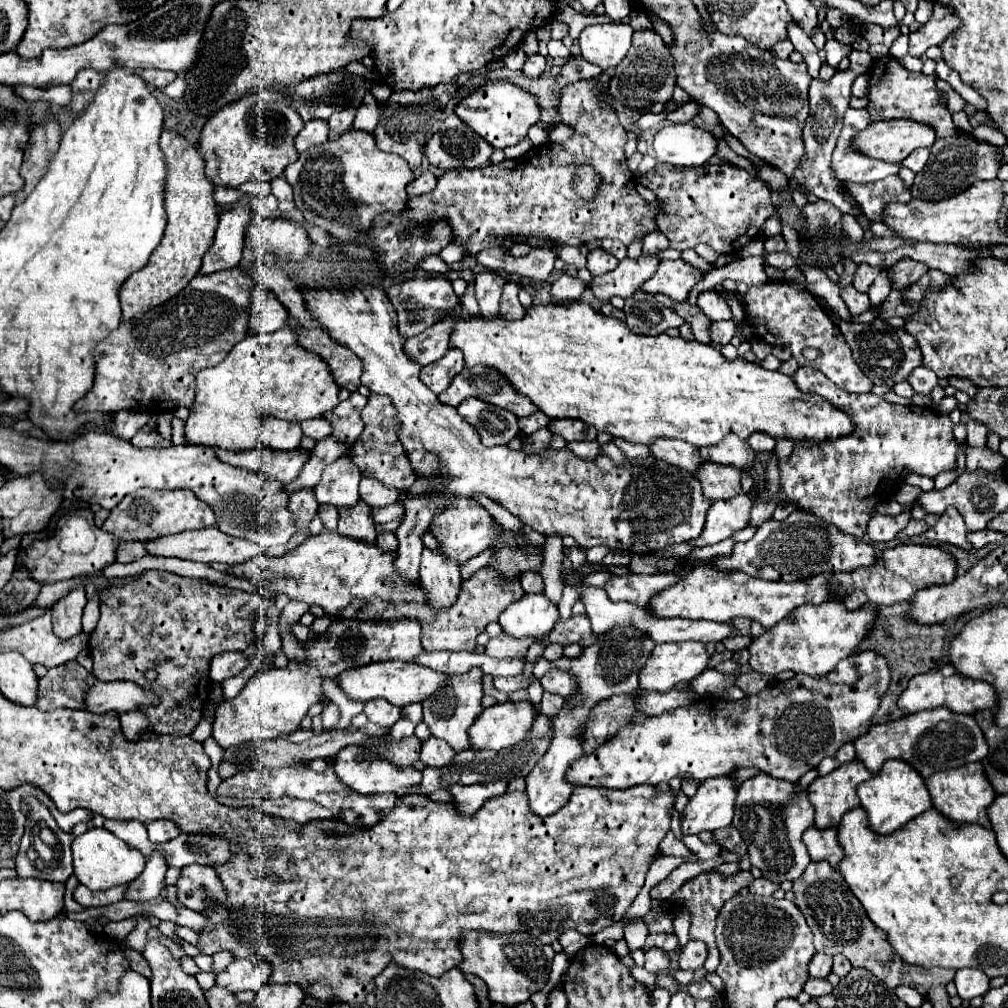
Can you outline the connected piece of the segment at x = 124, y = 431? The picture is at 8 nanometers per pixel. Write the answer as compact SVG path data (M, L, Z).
M121 411L113 415L113 435L117 435L119 439L131 439L139 427L143 427L147 423L149 415L141 413L141 411Z

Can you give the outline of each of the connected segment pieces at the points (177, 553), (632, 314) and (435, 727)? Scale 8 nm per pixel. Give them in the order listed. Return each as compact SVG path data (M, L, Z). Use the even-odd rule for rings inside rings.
M205 527L205 529L197 529L197 531L183 531L183 533L177 533L177 535L165 535L157 541L145 543L145 549L155 557L179 557L179 559L203 561L203 563L221 561L221 563L227 563L227 565L245 563L245 561L249 561L249 559L253 559L261 553L261 547L257 543L253 543L249 539L231 537L223 531L219 531L217 527Z
M641 289L625 299L623 311L627 315L627 327L641 335L661 335L669 327L679 327L685 323L677 313L673 313L673 309L657 303L651 293Z
M471 669L465 675L453 675L453 681L441 689L441 693L435 693L429 697L429 701L423 703L423 721L427 723L429 731L433 737L445 739L455 753L467 751L471 747L471 737L469 737L469 727L481 713L481 699L483 699L483 687L481 687L481 671Z

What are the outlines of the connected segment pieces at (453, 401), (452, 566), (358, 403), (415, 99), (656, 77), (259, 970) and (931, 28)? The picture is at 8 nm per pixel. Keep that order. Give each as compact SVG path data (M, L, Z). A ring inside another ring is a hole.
M489 365L465 367L459 375L455 375L455 379L453 379L451 385L447 387L447 391L443 391L443 393L439 395L439 401L445 403L445 405L457 407L457 405L459 405L463 399L467 399L467 397L477 397L477 399L487 401L487 403L491 403L491 405L503 407L503 409L515 413L517 417L527 417L527 415L539 411L537 405L535 405L529 397L521 395L521 393L519 393L519 391L517 391L517 389L515 389L515 387L513 387L513 385L511 385L497 369L493 369L493 367L489 367Z
M425 547L421 555L419 581L425 583L429 607L441 611L449 609L449 605L457 599L461 573L457 563L449 563L449 559L443 559L441 553Z
M351 393L351 397L347 401L341 401L335 409L331 409L329 413L325 413L323 417L329 419L331 429L333 429L333 437L339 443L345 445L353 445L361 431L363 431L363 421L361 421L361 409L365 407L367 397L359 395L359 393Z
M445 85L425 87L419 91L393 91L393 95L385 101L385 107L381 111L381 119L373 131L373 135L377 139L377 147L381 151L395 153L395 155L403 157L413 169L417 169L423 159L425 135L429 133L433 121L437 119L439 111L441 111L439 97L443 93L445 93Z
M653 29L635 31L629 53L613 71L613 77L609 83L611 95L621 99L625 107L639 111L657 101L665 103L673 95L673 87L675 87L675 59L671 55L669 45Z
M235 959L225 971L217 973L217 985L239 993L243 989L257 991L271 977L271 963L267 961L251 961L251 959Z
M935 1L931 19L915 33L909 35L909 55L921 57L931 45L941 45L957 27L961 25L961 19L955 15L951 7L945 3Z

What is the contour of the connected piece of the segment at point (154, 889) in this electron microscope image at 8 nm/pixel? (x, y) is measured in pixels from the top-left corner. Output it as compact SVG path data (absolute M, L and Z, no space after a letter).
M153 851L149 857L145 857L145 869L143 873L129 883L129 889L125 893L125 899L147 903L151 899L159 899L165 895L165 873L167 873L167 861L163 851Z

